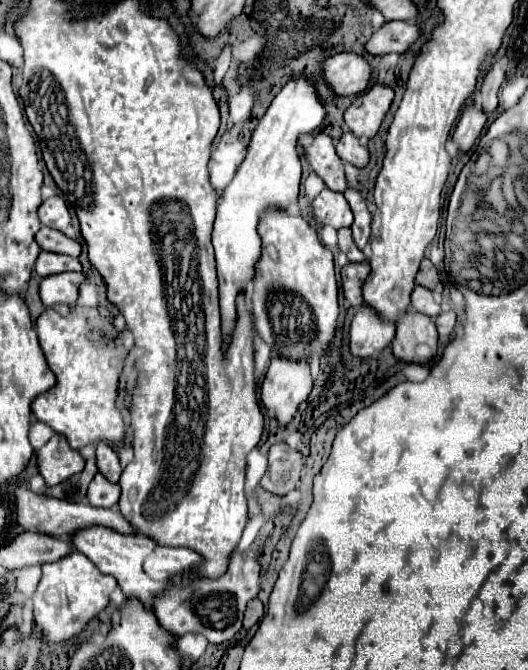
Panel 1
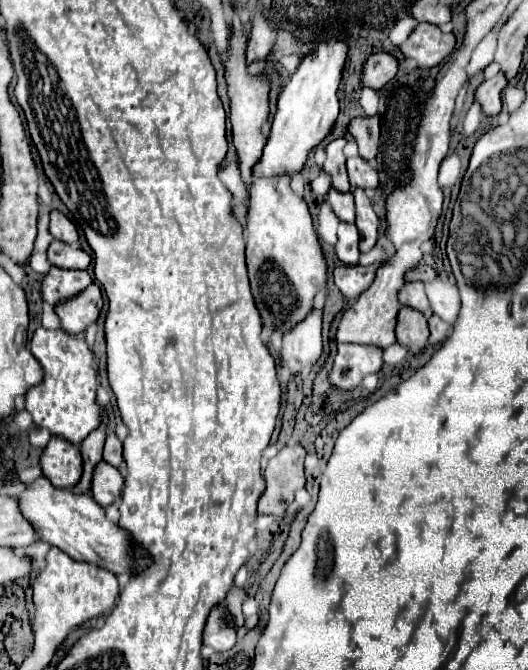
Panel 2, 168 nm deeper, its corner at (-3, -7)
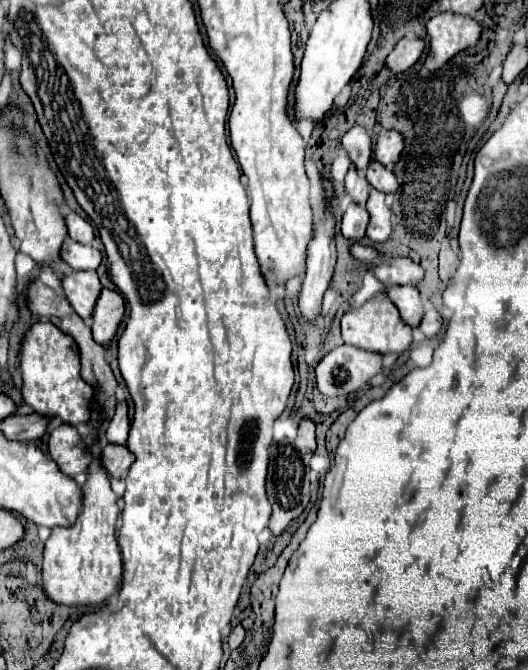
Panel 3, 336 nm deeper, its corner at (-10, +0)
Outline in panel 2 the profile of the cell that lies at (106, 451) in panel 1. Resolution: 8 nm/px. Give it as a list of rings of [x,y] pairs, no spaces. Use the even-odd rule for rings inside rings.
[[[112,431],[106,439],[106,445],[104,445],[104,461],[108,461],[110,465],[116,465],[120,467],[122,465],[122,441],[118,439],[118,435]]]

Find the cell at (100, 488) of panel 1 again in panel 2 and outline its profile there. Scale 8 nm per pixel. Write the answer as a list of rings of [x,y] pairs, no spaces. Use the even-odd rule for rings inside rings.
[[[100,461],[92,473],[92,497],[100,505],[110,505],[120,499],[122,493],[122,475],[116,467]]]

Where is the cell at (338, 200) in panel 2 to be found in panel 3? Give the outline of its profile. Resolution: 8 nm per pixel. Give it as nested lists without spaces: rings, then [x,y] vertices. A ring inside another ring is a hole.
[[[353,166],[349,168],[349,172],[345,176],[345,190],[353,198],[355,204],[365,206],[365,202],[369,198],[369,182],[365,178],[361,178]]]

